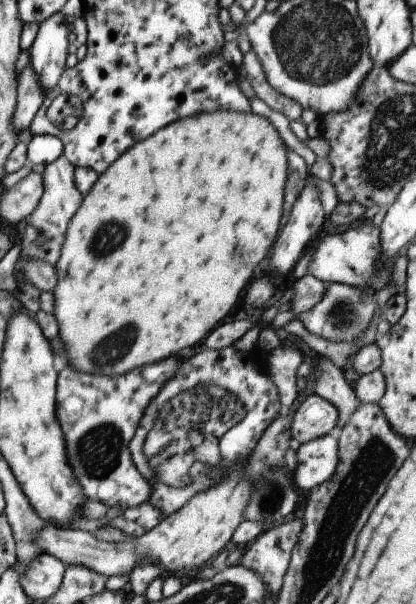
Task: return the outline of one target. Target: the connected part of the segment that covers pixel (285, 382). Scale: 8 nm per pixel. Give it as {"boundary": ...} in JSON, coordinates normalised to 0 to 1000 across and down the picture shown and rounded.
{"boundary":[[[671,573],[642,591],[642,613],[671,647],[671,664],[690,679],[714,659],[712,618],[728,598],[716,581]]]}

